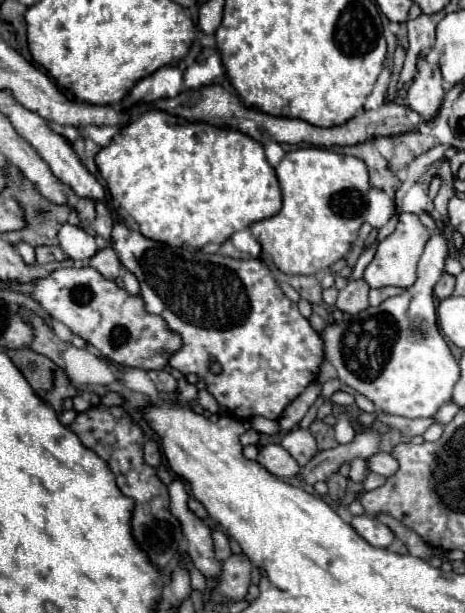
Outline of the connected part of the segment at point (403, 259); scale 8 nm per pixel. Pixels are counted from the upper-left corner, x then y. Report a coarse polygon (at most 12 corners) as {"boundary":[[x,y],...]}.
{"boundary":[[401,213],[363,273],[369,287],[411,287],[429,229]]}

